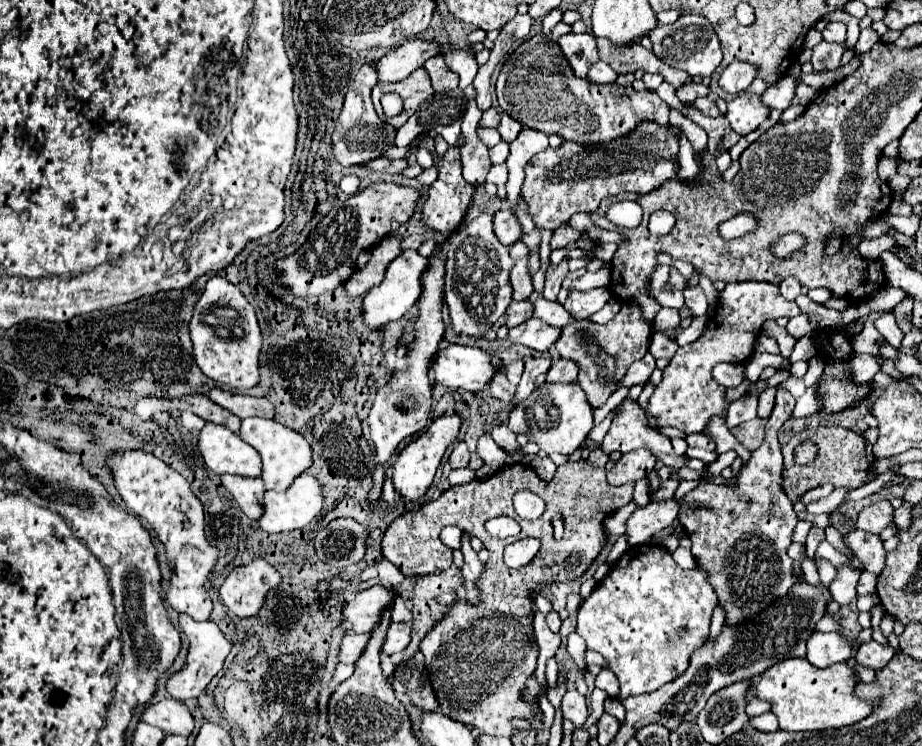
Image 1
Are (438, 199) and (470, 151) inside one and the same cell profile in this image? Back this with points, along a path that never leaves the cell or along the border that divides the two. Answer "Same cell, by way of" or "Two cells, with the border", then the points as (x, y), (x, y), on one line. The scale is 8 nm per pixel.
Two cells, with the border (458, 148), (462, 164), (462, 177), (470, 184), (470, 187), (475, 187), (476, 189)

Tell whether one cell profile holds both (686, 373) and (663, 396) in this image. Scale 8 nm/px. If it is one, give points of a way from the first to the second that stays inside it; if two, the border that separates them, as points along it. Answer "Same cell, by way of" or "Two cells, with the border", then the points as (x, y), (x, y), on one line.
Same cell, by way of (671, 382)

